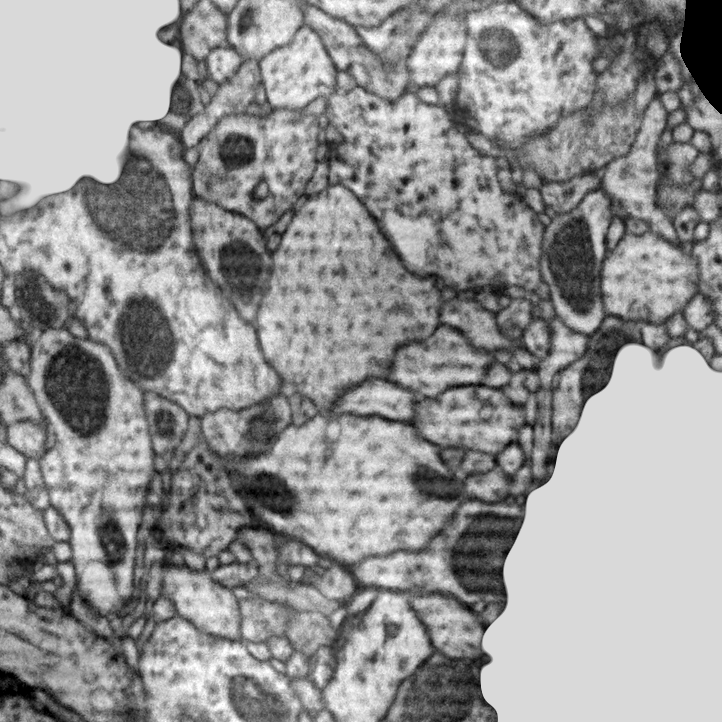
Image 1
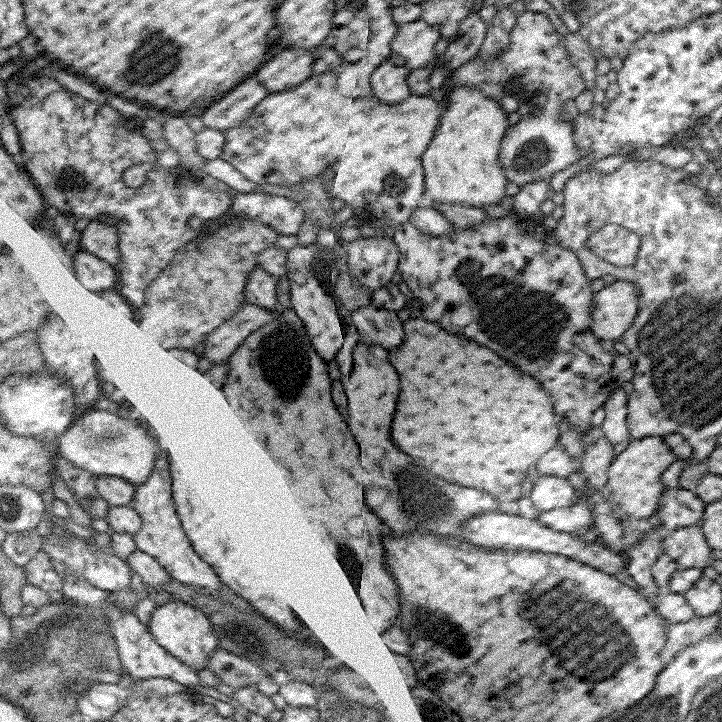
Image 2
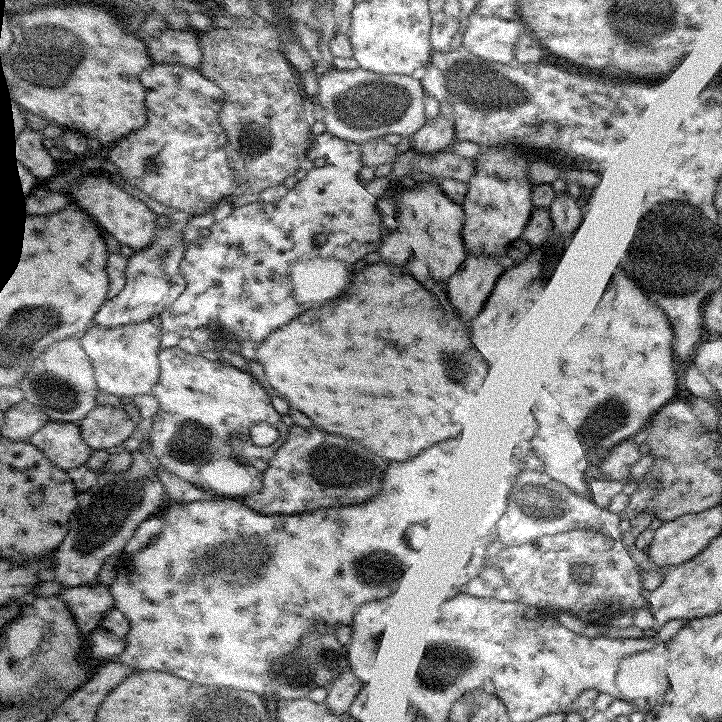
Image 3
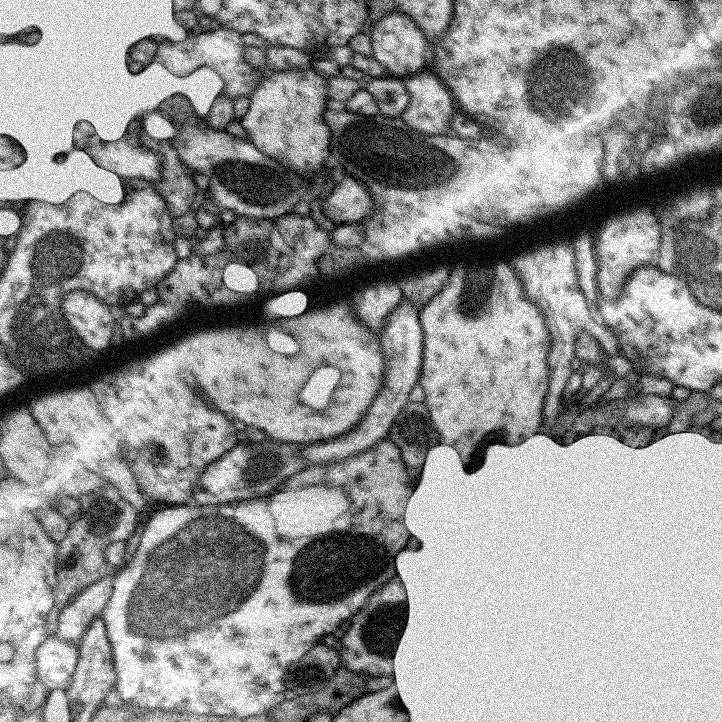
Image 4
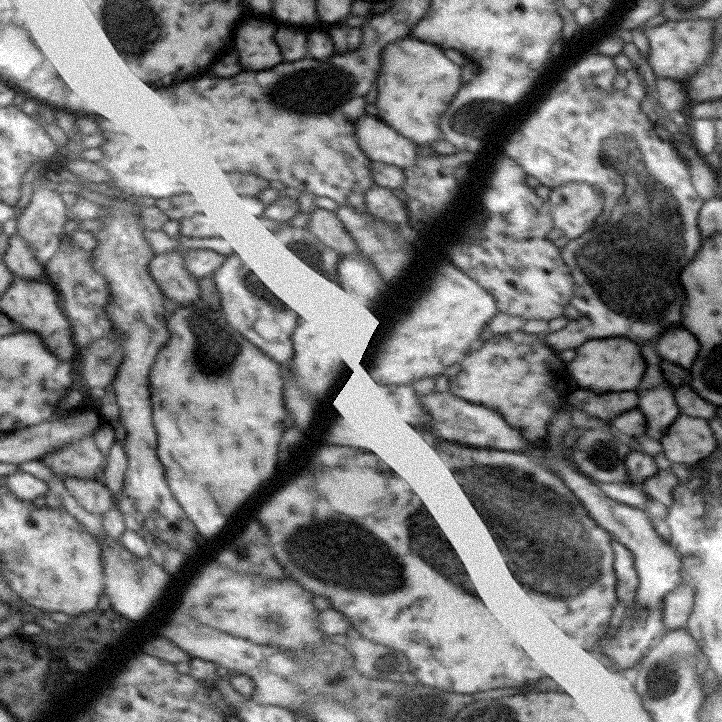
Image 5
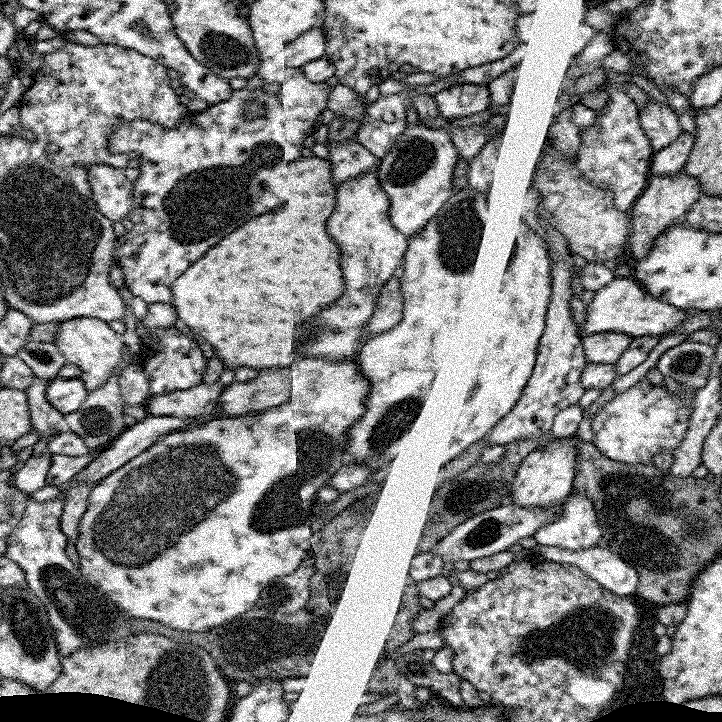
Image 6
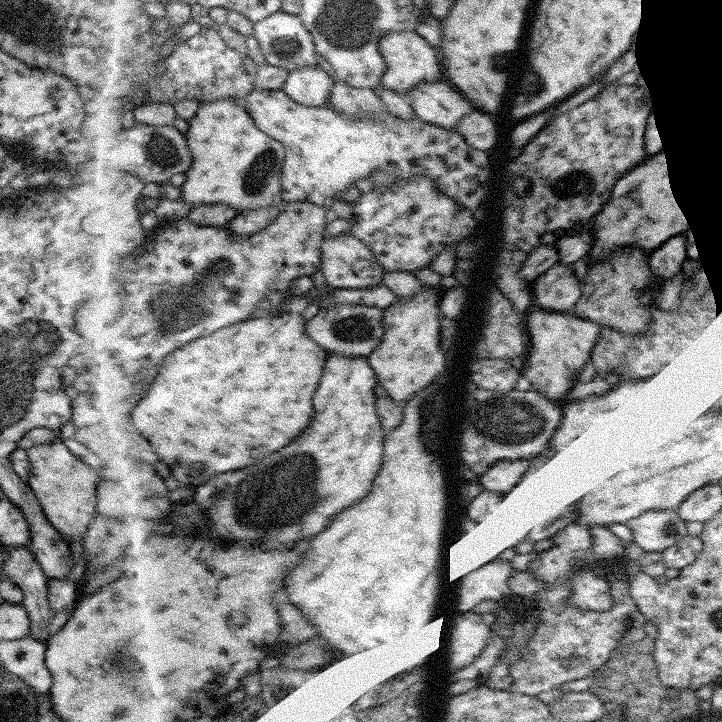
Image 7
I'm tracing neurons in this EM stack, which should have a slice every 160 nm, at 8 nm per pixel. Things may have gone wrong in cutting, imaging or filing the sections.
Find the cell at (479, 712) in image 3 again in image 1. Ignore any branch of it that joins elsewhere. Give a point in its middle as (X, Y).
(28, 440)

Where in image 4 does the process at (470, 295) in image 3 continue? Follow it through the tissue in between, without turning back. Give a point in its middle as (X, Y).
(404, 346)

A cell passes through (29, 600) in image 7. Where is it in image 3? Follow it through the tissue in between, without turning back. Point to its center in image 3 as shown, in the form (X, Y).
(61, 380)

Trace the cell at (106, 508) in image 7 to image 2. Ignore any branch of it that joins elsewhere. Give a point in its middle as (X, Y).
(565, 519)

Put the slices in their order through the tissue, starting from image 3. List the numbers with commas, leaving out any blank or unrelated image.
3, 1, 4, 5, 6, 2, 7

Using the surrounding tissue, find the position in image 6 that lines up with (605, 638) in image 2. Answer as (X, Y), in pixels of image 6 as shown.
(125, 523)

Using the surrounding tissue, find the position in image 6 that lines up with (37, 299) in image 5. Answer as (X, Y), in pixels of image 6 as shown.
(660, 180)

